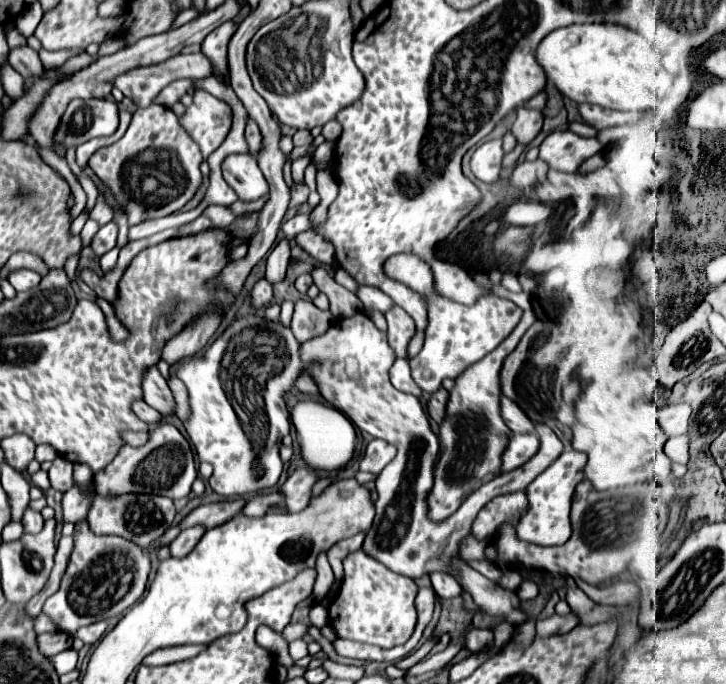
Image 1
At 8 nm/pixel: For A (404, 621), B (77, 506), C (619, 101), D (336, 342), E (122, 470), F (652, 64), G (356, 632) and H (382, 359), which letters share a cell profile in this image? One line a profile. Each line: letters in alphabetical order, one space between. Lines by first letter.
A G
B
C F
D H
E

